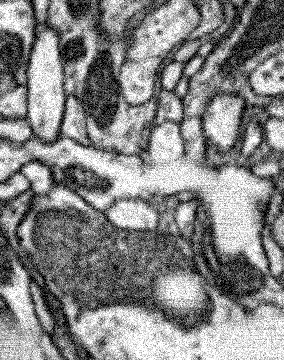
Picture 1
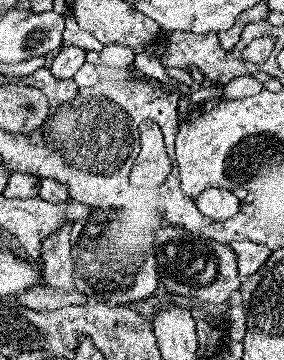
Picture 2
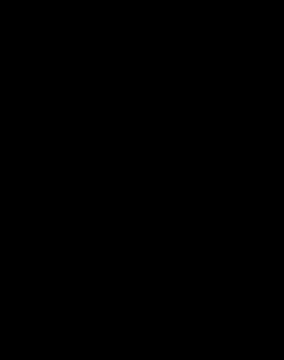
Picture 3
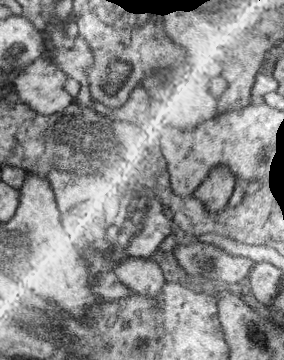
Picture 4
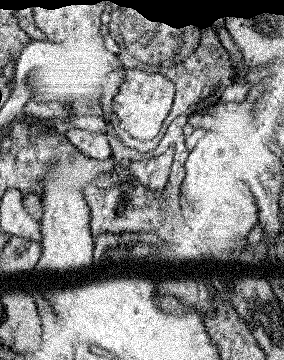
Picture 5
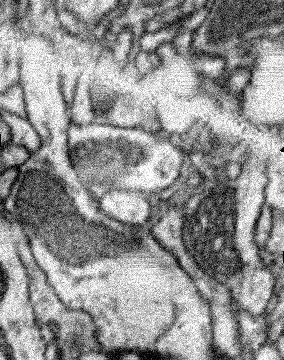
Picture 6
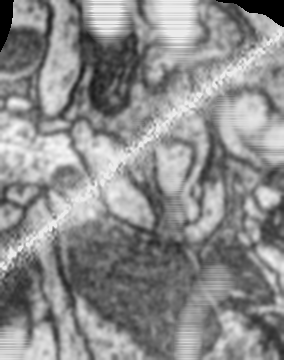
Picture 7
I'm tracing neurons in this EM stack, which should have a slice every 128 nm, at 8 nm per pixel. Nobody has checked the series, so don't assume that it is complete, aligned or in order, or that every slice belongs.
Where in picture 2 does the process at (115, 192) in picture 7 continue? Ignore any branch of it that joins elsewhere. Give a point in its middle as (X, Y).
(175, 330)

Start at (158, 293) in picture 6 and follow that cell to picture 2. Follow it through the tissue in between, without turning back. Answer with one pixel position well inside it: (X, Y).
(7, 276)

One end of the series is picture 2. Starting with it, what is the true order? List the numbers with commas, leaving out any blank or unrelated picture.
2, 4, 5, 6, 1, 7

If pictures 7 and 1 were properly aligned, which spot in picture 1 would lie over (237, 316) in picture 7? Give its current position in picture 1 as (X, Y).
(237, 302)

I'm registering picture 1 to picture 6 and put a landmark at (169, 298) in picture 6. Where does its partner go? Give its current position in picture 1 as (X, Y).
(185, 317)

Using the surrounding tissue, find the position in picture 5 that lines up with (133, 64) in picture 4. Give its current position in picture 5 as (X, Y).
(170, 94)

